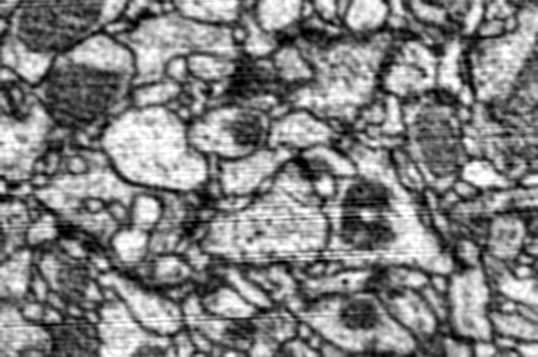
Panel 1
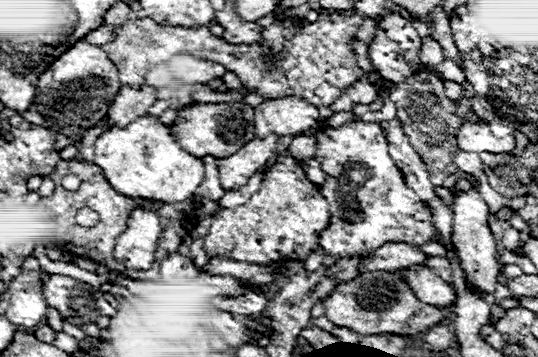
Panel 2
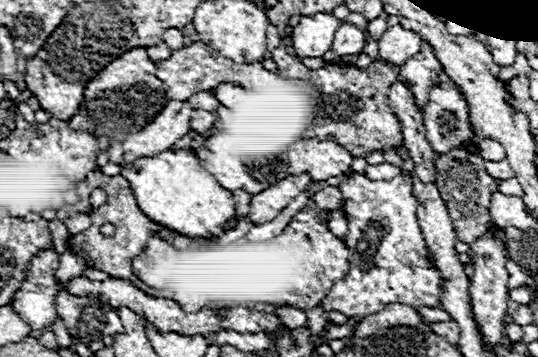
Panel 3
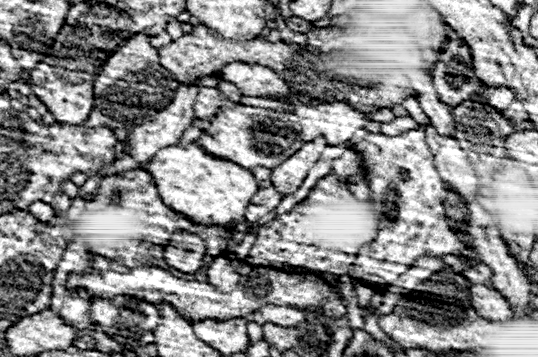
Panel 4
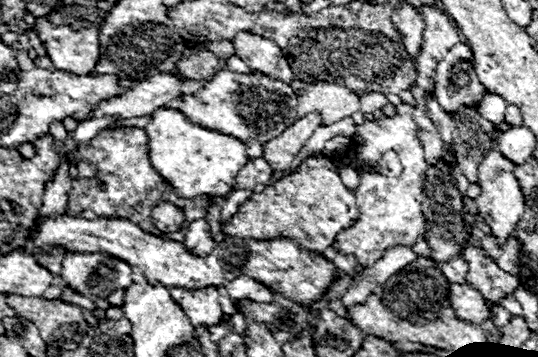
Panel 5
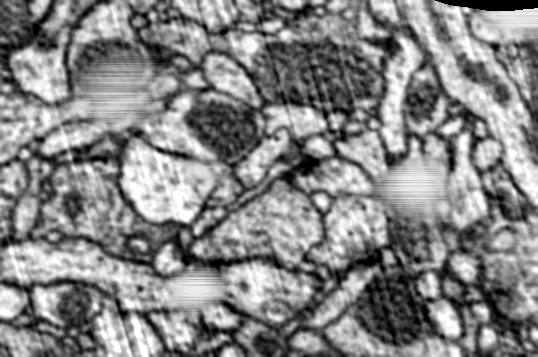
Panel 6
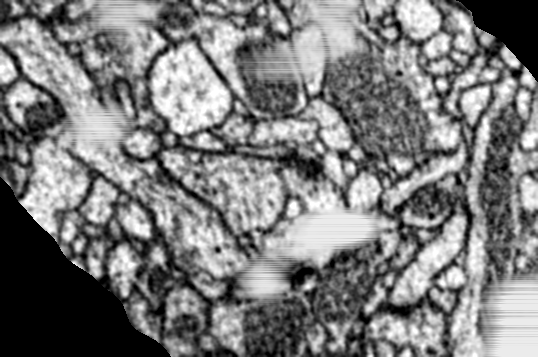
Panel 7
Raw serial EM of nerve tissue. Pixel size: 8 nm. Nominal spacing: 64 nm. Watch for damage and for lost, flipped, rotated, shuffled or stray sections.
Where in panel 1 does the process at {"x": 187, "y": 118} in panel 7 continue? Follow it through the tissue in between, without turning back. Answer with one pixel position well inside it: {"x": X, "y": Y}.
{"x": 148, "y": 146}

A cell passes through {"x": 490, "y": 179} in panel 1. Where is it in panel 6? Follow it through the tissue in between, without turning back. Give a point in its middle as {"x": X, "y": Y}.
{"x": 488, "y": 151}

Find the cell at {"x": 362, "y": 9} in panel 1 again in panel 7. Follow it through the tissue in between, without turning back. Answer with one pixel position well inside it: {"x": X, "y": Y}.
{"x": 474, "y": 102}

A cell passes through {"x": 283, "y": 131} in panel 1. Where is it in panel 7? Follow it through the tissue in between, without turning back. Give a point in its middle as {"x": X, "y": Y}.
{"x": 335, "y": 133}

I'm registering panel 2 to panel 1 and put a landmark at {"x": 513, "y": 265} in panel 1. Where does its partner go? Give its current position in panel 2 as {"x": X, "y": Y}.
{"x": 516, "y": 226}

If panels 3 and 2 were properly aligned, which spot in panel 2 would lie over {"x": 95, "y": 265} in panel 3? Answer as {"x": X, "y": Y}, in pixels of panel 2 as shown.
{"x": 78, "y": 254}

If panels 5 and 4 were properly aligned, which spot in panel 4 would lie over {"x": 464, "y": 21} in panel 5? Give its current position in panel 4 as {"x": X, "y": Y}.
{"x": 456, "y": 24}

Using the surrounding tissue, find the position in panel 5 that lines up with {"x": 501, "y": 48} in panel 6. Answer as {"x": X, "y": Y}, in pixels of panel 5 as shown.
{"x": 536, "y": 34}

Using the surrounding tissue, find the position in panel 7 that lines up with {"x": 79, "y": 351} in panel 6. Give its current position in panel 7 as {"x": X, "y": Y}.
{"x": 14, "y": 151}

